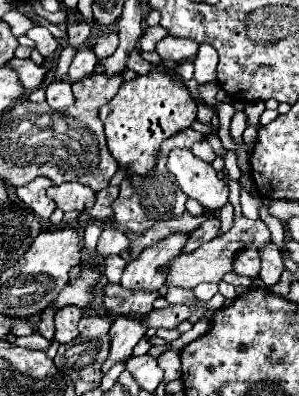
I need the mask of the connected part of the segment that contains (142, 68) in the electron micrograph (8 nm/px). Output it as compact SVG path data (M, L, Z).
M134 50L134 54L128 58L128 64L126 64L128 68L132 68L136 74L140 74L140 76L144 76L144 74L148 74L152 68L154 68L154 64L150 64L150 62L146 62L142 56L140 56L140 52L138 50Z

